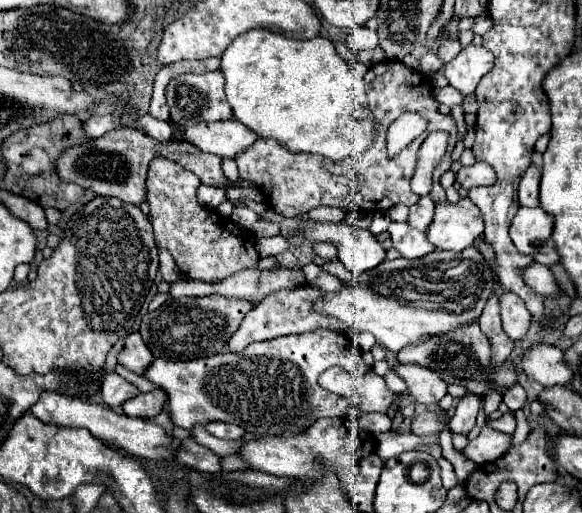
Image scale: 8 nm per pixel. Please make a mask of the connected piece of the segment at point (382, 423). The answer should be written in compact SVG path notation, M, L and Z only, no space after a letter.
M363 414L359 418L359 426L371 434L381 434L391 430L391 418L387 414Z

